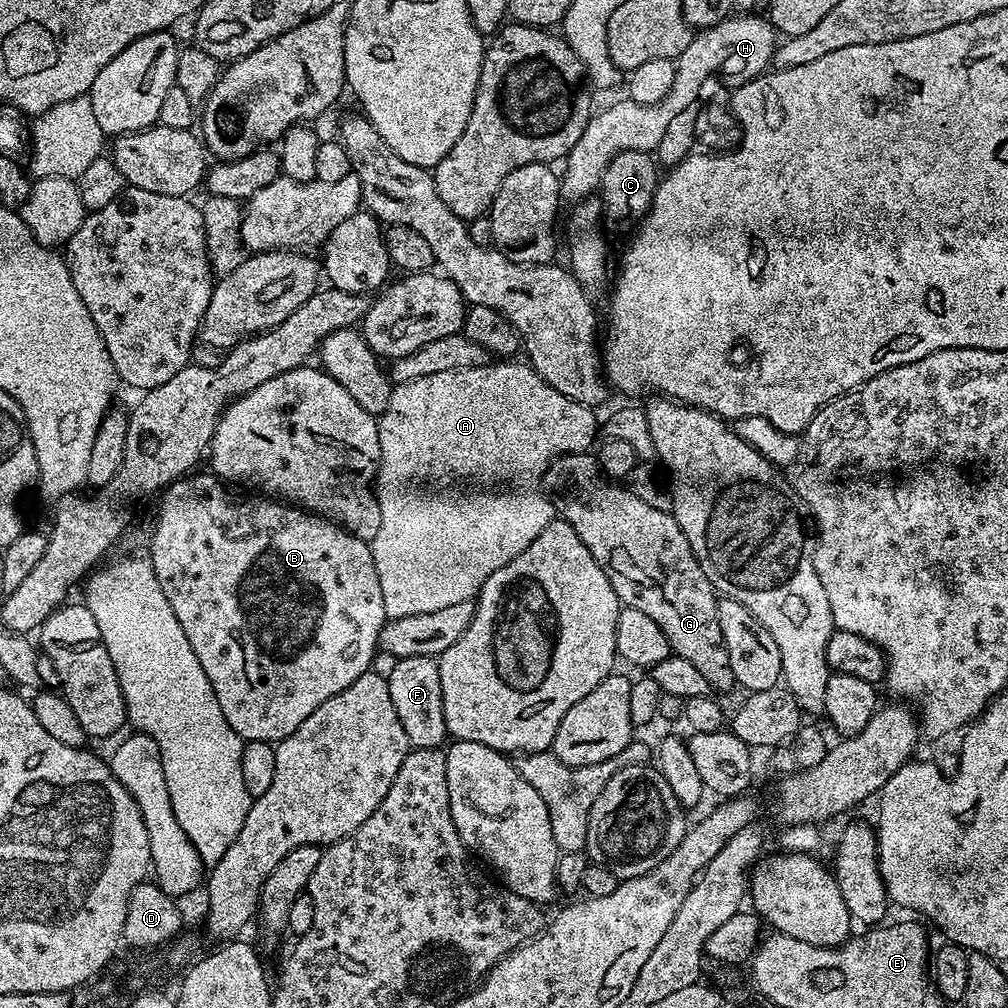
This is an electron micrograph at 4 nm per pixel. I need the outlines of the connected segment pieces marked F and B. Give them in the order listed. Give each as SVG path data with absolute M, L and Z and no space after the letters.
M430 656L402 658L393 663L392 673L386 679L394 710L398 710L398 719L402 721L402 730L406 730L409 745L412 748L441 747L448 736L448 720L442 710L439 663Z
M211 471L199 472L181 476L159 493L160 505L156 508L156 525L152 528L150 553L154 578L158 578L158 586L162 586L162 594L166 594L166 602L170 602L170 607L174 609L174 618L178 618L194 654L198 654L198 662L202 662L202 670L206 670L206 678L210 678L210 686L214 686L218 706L222 706L222 714L226 714L226 722L234 726L240 739L245 742L279 742L294 734L294 730L298 730L298 726L302 726L302 722L306 722L306 718L310 718L310 714L314 714L314 710L318 710L318 706L322 706L326 698L334 698L334 694L346 690L350 682L369 671L372 661L378 655L380 632L385 626L386 617L378 570L374 570L372 545L369 541L350 534L340 525L333 524L331 520L325 520L323 516L264 494L253 494L251 491L229 486Z

